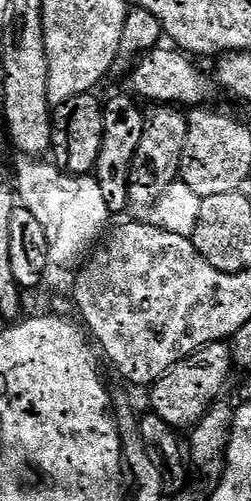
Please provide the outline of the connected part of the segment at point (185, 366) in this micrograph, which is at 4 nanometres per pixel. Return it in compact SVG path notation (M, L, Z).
M226 341L211 342L202 346L197 352L185 356L165 376L161 376L149 387L151 394L150 413L161 416L165 424L176 428L190 428L205 416L208 408L220 397L219 394L227 386L231 378L233 363L231 361L231 348Z

